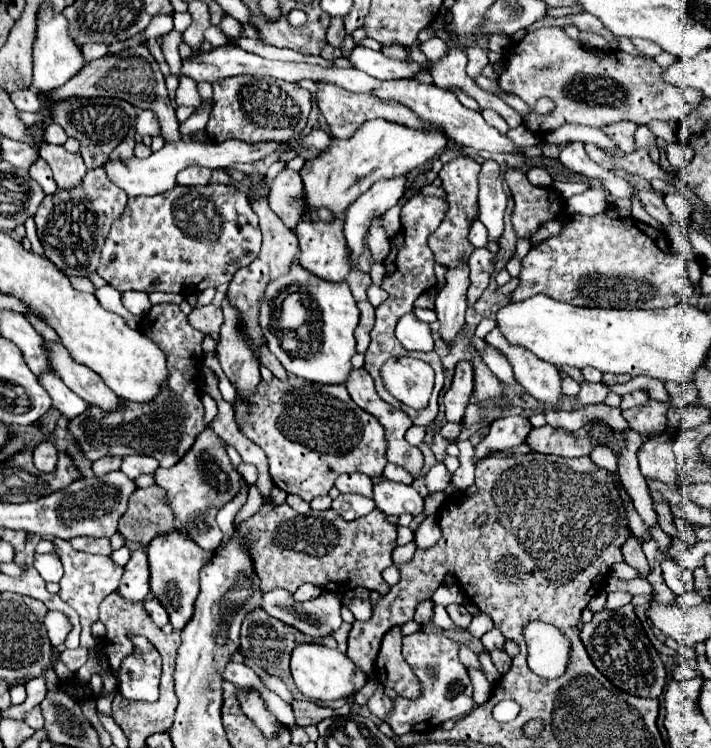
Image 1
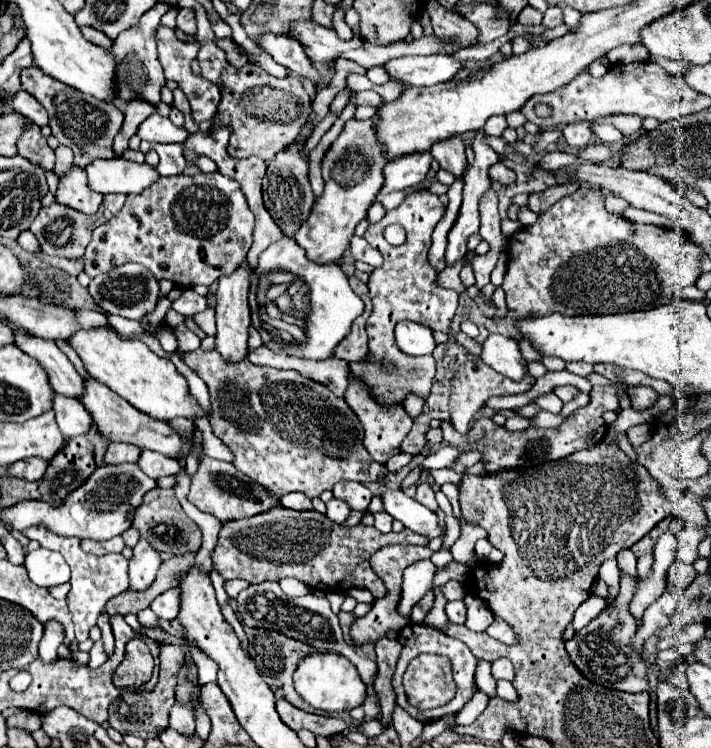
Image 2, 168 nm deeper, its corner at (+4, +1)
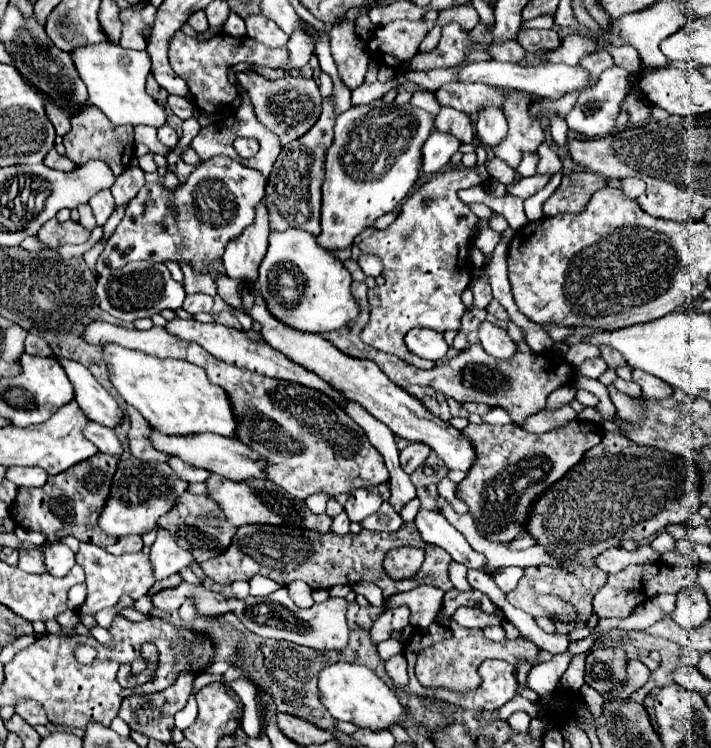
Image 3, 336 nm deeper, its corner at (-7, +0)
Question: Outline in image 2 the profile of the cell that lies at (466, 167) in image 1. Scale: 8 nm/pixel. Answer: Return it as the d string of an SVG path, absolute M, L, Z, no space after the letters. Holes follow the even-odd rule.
M457 135L447 137L443 141L437 141L431 147L433 159L437 159L443 169L455 173L455 177L461 177L465 173L465 167L467 167L467 159L465 159L463 151L465 151L463 139Z

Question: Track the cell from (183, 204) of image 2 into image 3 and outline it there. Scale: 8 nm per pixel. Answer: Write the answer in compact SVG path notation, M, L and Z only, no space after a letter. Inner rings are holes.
M214 156L202 162L190 178L174 190L168 190L162 182L144 184L138 196L128 204L112 238L106 242L96 264L98 274L106 276L110 270L122 268L134 260L172 260L192 266L196 274L216 274L216 264L222 260L228 240L236 240L256 218L256 204L262 200L262 184L266 184L266 180L260 172L228 156Z

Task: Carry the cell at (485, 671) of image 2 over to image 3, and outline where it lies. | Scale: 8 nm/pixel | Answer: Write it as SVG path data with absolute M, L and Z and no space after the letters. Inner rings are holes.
M514 712L508 720L508 726L516 732L528 732L528 726L530 726L530 716L526 712Z

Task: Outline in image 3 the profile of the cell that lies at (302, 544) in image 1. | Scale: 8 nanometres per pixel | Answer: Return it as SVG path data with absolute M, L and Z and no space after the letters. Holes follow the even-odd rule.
M414 522L402 524L398 532L372 532L362 530L360 534L344 534L336 536L334 532L308 532L302 528L284 528L284 526L272 526L272 524L254 524L254 526L242 526L238 528L236 536L232 538L232 544L226 552L220 556L214 556L212 560L202 562L202 570L208 578L220 584L230 584L234 580L250 580L256 574L262 574L266 578L272 578L280 586L288 586L292 580L304 580L310 584L310 588L332 588L336 584L358 584L358 582L374 582L384 590L384 596L392 596L400 592L402 588L396 588L396 582L384 572L382 560L384 554L392 548L400 546L420 546L426 550L428 560L432 558L432 584L442 588L444 592L452 590L454 584L448 578L448 564L452 558L444 554L440 548L428 548L424 540L420 538Z

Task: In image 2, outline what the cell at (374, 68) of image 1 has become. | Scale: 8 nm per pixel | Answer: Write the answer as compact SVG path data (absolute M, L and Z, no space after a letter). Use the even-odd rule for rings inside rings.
M427 55L427 57L399 57L385 63L391 79L403 81L405 85L437 85L451 81L459 71L465 69L463 61L449 55Z

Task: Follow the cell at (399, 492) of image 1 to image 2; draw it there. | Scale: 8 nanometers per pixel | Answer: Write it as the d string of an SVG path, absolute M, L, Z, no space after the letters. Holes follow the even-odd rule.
M399 489L385 491L383 503L385 503L385 511L393 519L401 521L407 529L411 529L427 539L435 539L435 537L443 535L443 529L439 527L439 519L435 515L435 511L431 511L425 505L421 505L419 501L407 497L403 491L399 491Z

